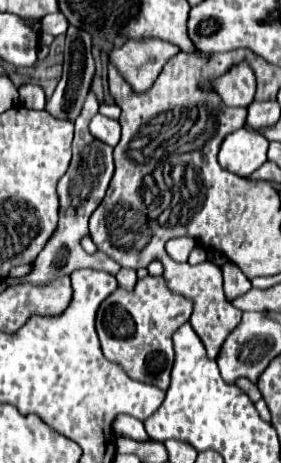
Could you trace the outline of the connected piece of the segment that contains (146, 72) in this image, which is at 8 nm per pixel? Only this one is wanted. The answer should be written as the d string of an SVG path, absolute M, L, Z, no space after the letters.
M161 39L127 41L111 53L111 63L137 93L149 89L179 47Z

